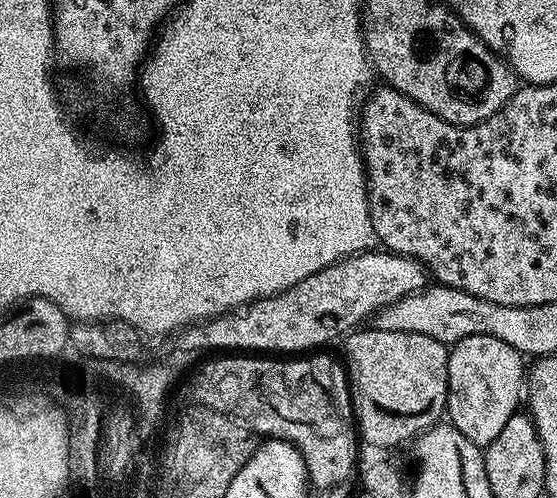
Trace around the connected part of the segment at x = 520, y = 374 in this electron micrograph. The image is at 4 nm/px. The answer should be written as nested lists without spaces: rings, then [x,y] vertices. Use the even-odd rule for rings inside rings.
[[[471,334],[449,348],[449,403],[447,420],[472,444],[488,446],[499,438],[507,418],[518,415],[527,384],[527,364],[522,353],[507,342],[487,334]]]

